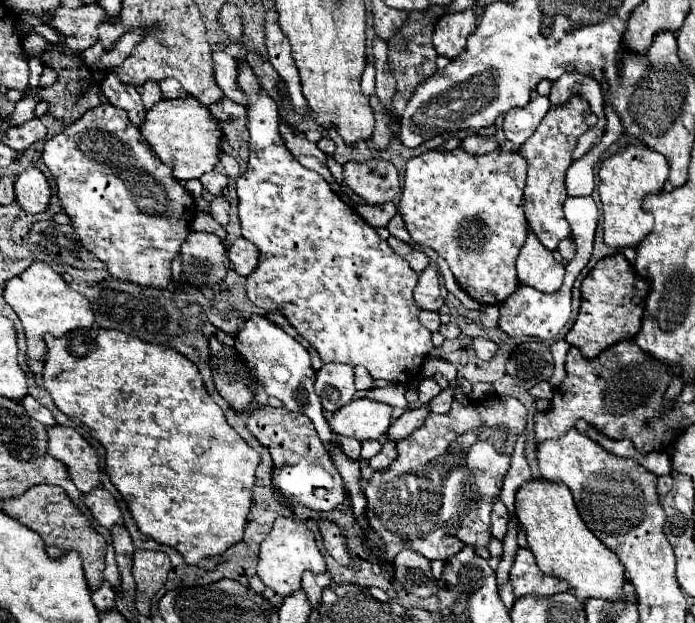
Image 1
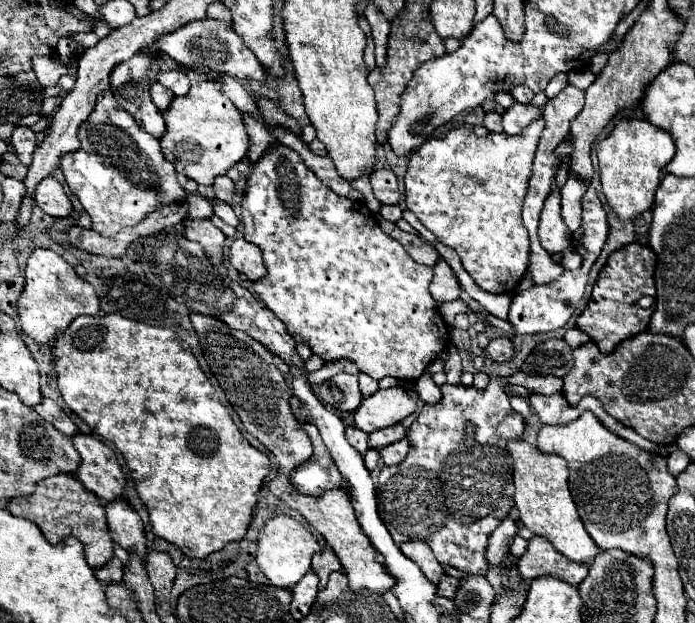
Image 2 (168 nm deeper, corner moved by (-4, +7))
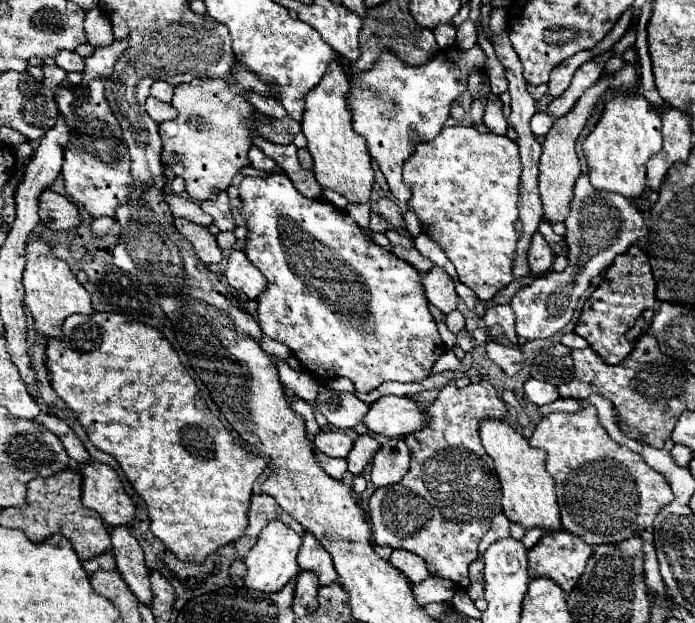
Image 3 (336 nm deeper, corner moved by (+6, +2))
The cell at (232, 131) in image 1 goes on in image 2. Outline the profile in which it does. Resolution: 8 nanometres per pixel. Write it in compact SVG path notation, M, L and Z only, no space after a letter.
M244 115L244 125L246 125L246 131L248 131L248 137L250 137L250 153L248 153L248 159L252 163L256 163L272 145L274 145L274 137L266 131L266 125L262 119L258 117L252 117L252 115Z

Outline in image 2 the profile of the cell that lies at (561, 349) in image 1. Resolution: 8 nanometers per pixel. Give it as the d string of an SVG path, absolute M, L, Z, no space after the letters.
M574 327L574 329L568 329L564 339L566 339L566 343L568 343L570 347L580 347L580 345L584 345L586 341L590 341L590 337L588 337L584 331L580 331L578 327Z

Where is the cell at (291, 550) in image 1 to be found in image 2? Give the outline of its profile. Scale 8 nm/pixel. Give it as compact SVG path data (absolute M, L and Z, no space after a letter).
M276 515L260 529L256 563L272 585L290 589L294 583L300 581L302 575L306 575L306 571L310 571L312 555L320 553L320 551L322 551L322 547L318 545L316 537L300 521L296 521L294 517L288 517L288 515Z

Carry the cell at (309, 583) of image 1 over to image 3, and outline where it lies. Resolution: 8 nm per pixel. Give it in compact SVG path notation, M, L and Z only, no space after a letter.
M304 534L304 544L298 552L298 564L302 570L316 572L320 586L332 584L338 578L332 564L332 556L320 546L320 542L312 534Z

